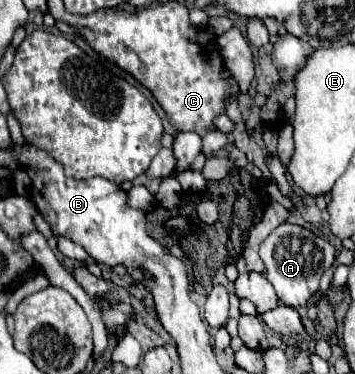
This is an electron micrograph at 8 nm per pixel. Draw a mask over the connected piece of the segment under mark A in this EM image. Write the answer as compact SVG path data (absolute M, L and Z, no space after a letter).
M281 223L261 243L259 255L265 263L265 275L271 281L271 285L275 287L279 301L289 307L303 307L317 293L323 271L333 265L335 247L329 241L317 237L315 233L311 233L299 225Z

